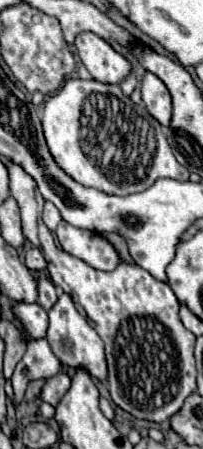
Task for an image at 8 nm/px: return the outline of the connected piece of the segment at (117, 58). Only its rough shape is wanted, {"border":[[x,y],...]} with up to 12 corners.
{"border":[[79,33],[79,59],[93,79],[117,85],[131,63],[95,33]]}

